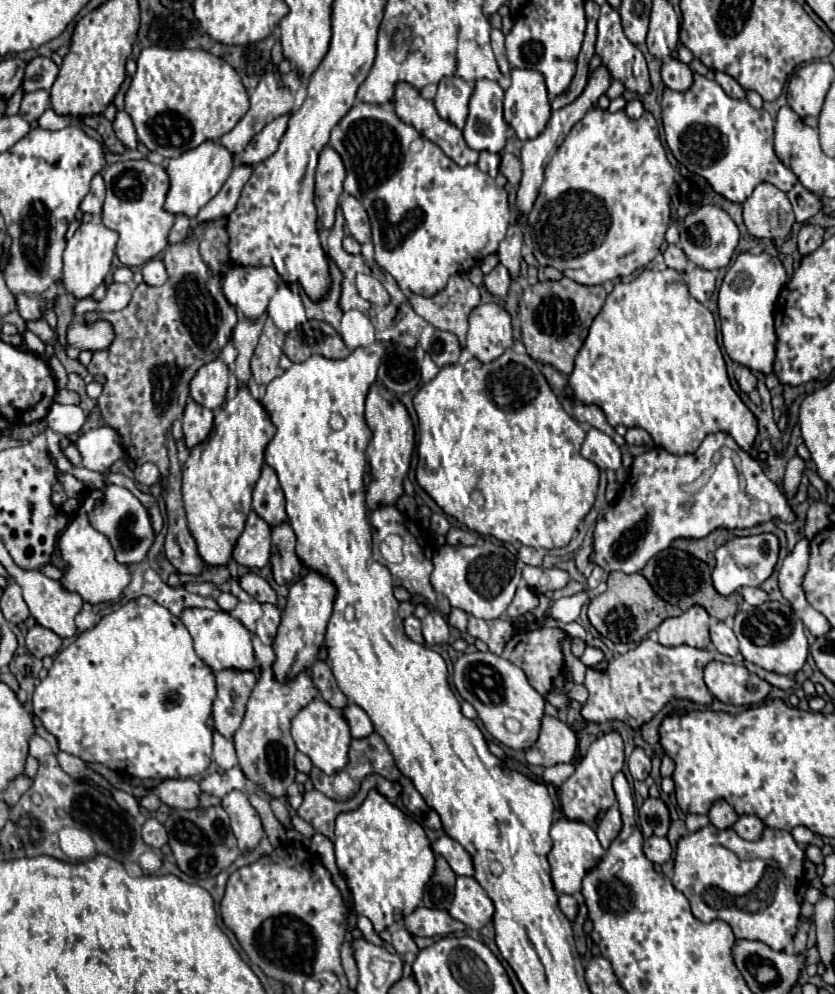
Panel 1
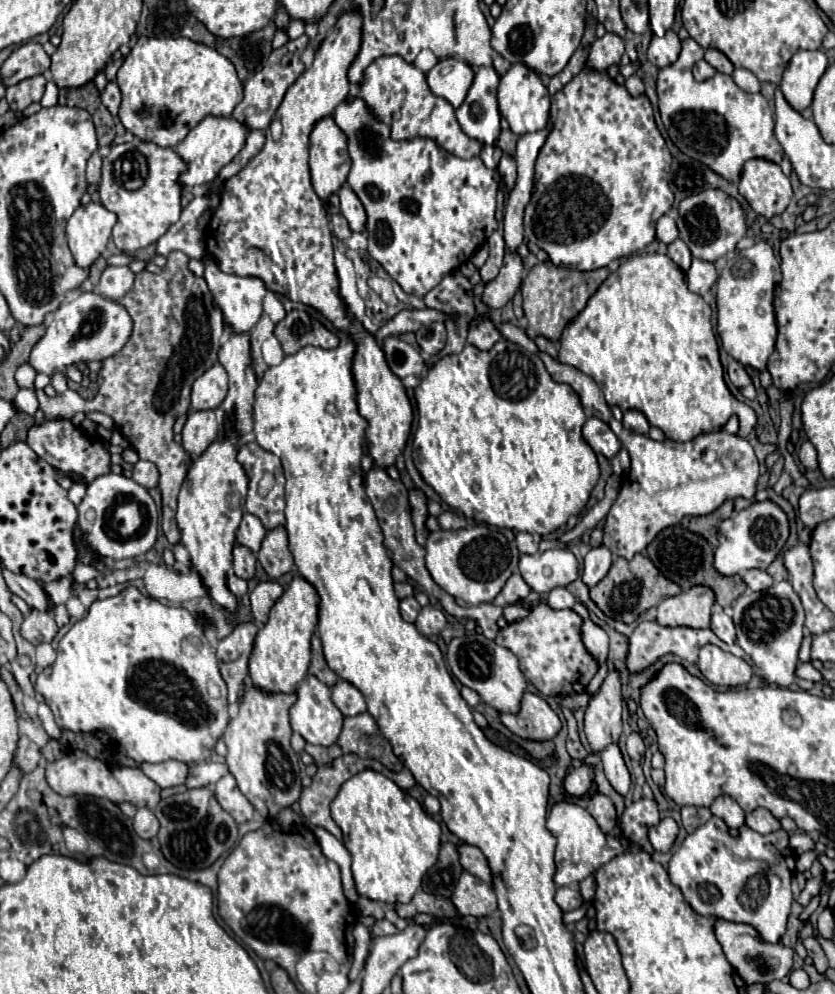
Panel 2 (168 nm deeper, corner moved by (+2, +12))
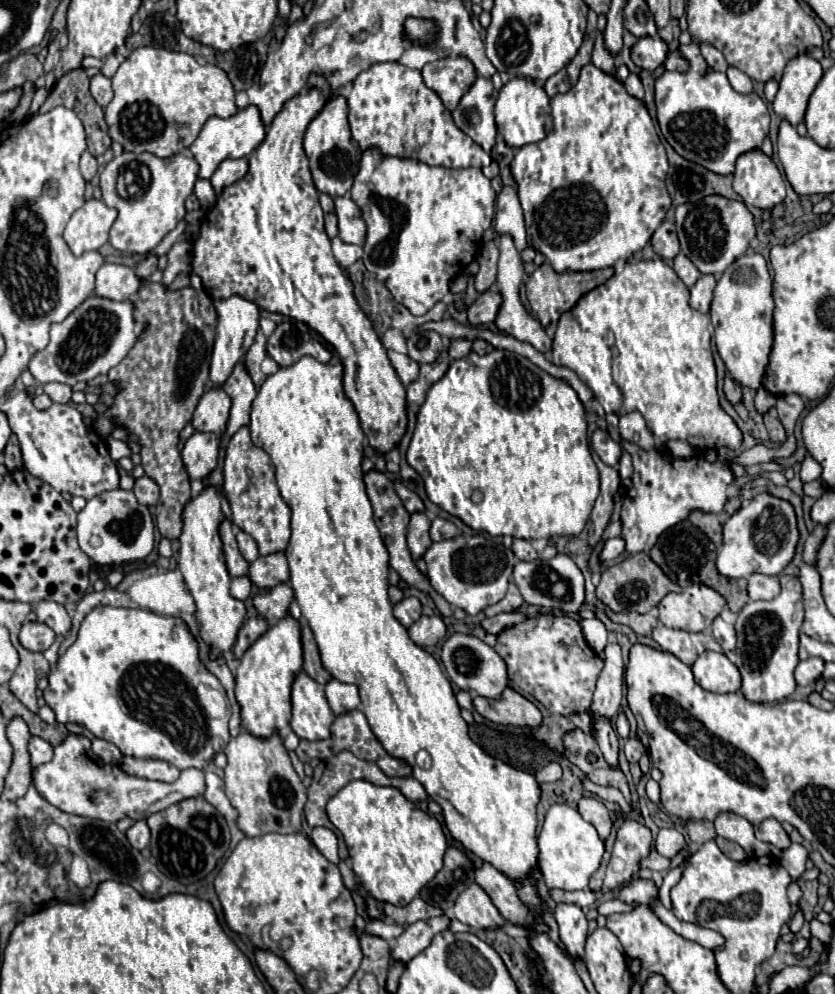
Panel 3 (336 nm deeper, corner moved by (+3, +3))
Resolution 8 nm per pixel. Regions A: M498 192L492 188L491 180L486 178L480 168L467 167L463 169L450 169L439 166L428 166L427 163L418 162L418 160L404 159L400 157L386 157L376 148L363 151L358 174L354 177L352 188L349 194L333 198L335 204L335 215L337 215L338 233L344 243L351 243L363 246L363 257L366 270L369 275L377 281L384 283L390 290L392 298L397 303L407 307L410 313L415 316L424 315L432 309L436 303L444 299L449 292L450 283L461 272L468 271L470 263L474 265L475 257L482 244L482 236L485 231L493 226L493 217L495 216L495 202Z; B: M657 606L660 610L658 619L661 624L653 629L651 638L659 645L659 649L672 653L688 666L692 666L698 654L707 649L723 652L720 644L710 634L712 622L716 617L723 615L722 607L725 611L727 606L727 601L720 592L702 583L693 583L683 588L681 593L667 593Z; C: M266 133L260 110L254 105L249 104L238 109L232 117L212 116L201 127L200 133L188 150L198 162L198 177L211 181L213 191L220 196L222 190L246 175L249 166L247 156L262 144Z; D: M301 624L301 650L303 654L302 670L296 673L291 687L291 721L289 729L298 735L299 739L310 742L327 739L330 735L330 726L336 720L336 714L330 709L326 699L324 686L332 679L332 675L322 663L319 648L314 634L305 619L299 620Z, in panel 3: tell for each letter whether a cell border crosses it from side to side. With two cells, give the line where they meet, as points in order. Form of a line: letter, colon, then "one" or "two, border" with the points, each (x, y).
A: two, border (349, 194), (359, 209), (366, 225), (363, 245)
B: two, border (661, 624), (669, 628), (694, 632), (709, 631)
C: two, border (246, 157), (226, 158), (213, 171), (209, 179)
D: two, border (302, 670), (313, 678), (323, 686)

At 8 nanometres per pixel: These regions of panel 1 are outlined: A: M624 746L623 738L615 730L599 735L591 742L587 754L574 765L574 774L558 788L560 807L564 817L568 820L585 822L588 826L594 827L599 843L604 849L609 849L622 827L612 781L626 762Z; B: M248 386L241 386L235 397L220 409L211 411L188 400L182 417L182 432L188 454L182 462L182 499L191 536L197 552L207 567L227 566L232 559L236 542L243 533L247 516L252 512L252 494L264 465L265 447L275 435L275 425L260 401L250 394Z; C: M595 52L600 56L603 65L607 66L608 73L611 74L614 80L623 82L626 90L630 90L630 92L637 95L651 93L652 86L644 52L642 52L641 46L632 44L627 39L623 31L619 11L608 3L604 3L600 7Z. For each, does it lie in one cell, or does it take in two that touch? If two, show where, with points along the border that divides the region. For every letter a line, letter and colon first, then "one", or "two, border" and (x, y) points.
A: two, border (615, 805), (611, 805), (599, 817), (595, 827)
B: two, border (215, 412), (213, 414), (211, 431), (188, 452)
C: one

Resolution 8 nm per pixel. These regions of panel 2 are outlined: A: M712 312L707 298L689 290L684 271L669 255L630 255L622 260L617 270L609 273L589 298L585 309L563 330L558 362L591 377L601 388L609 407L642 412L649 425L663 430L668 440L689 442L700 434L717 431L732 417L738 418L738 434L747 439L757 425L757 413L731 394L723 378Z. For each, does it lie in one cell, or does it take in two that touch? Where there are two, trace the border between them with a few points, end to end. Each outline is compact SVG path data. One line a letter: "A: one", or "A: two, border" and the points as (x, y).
A: one

